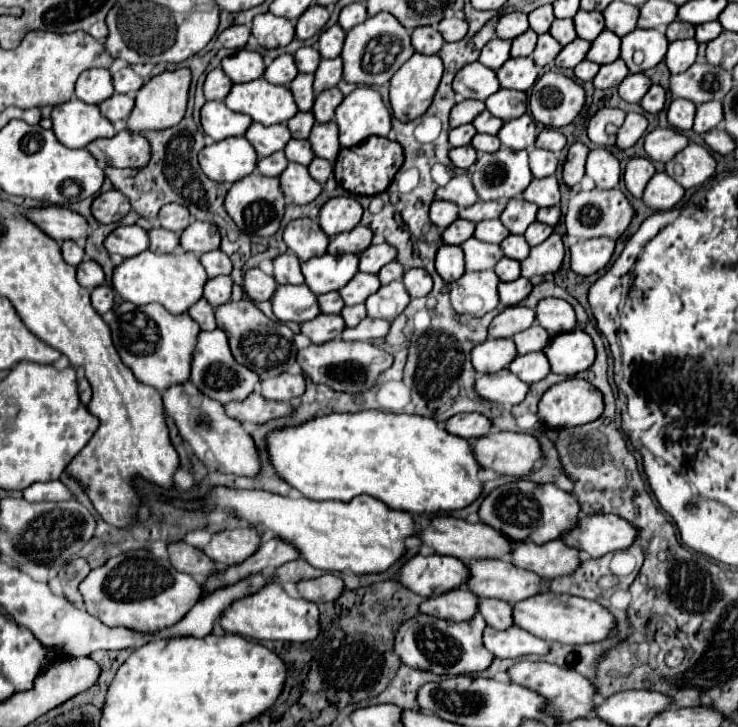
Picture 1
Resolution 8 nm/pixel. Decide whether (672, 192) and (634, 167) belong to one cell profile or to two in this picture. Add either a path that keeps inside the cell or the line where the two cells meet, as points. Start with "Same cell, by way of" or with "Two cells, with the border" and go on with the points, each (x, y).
Two cells, with the border (641, 200), (642, 195), (644, 194), (644, 189), (647, 187), (648, 181), (650, 181), (650, 179), (652, 179), (652, 177), (657, 173)

